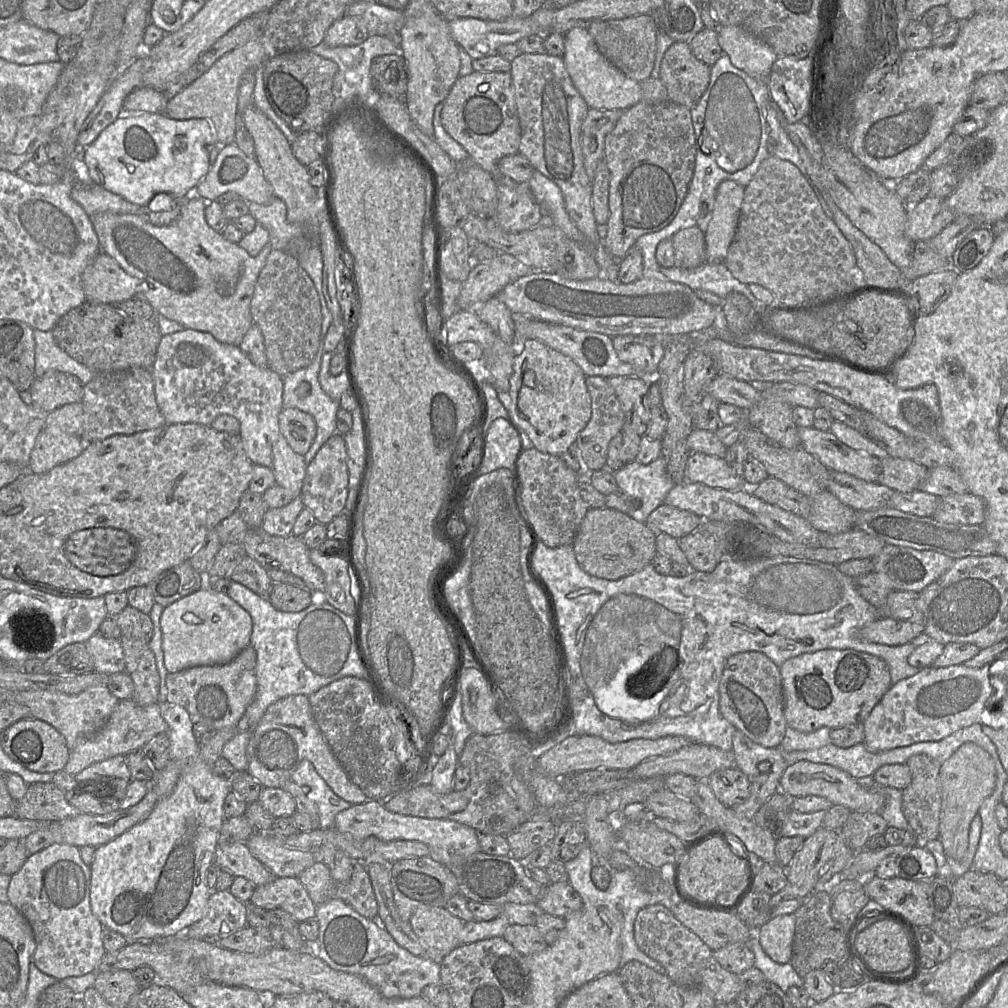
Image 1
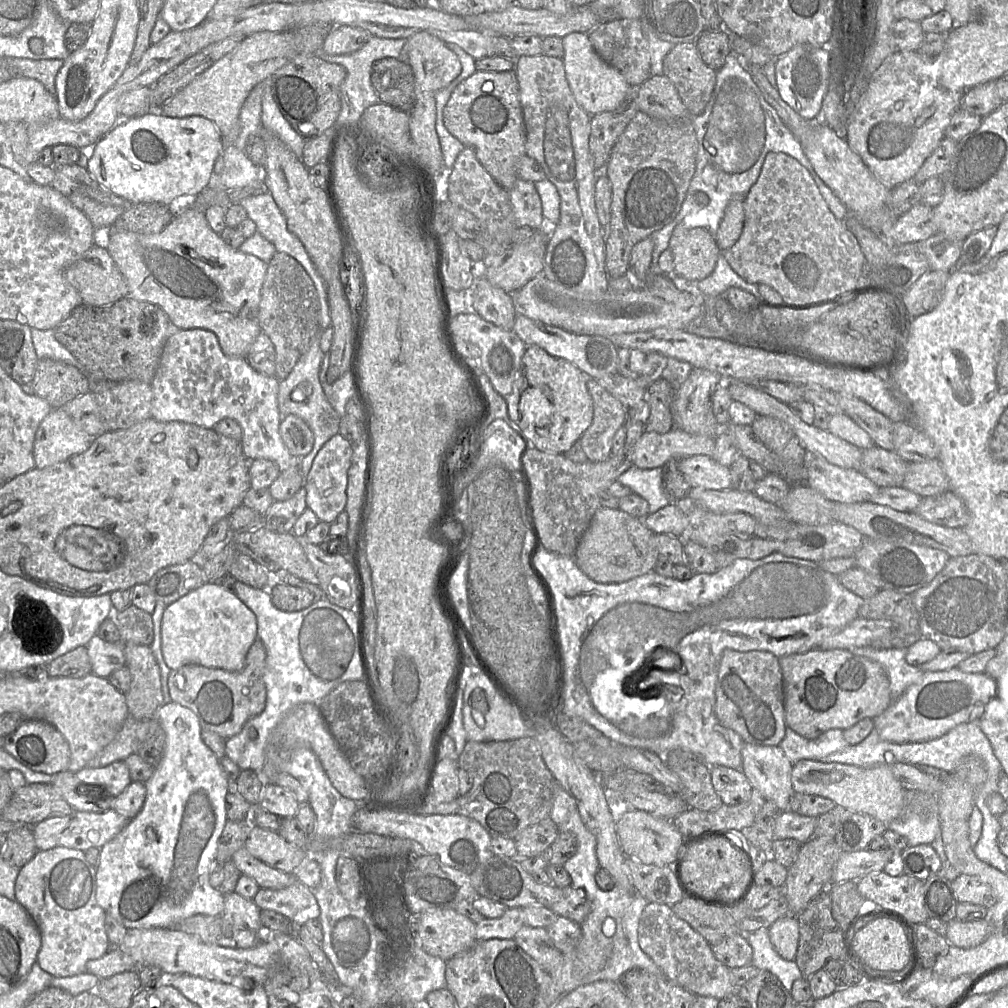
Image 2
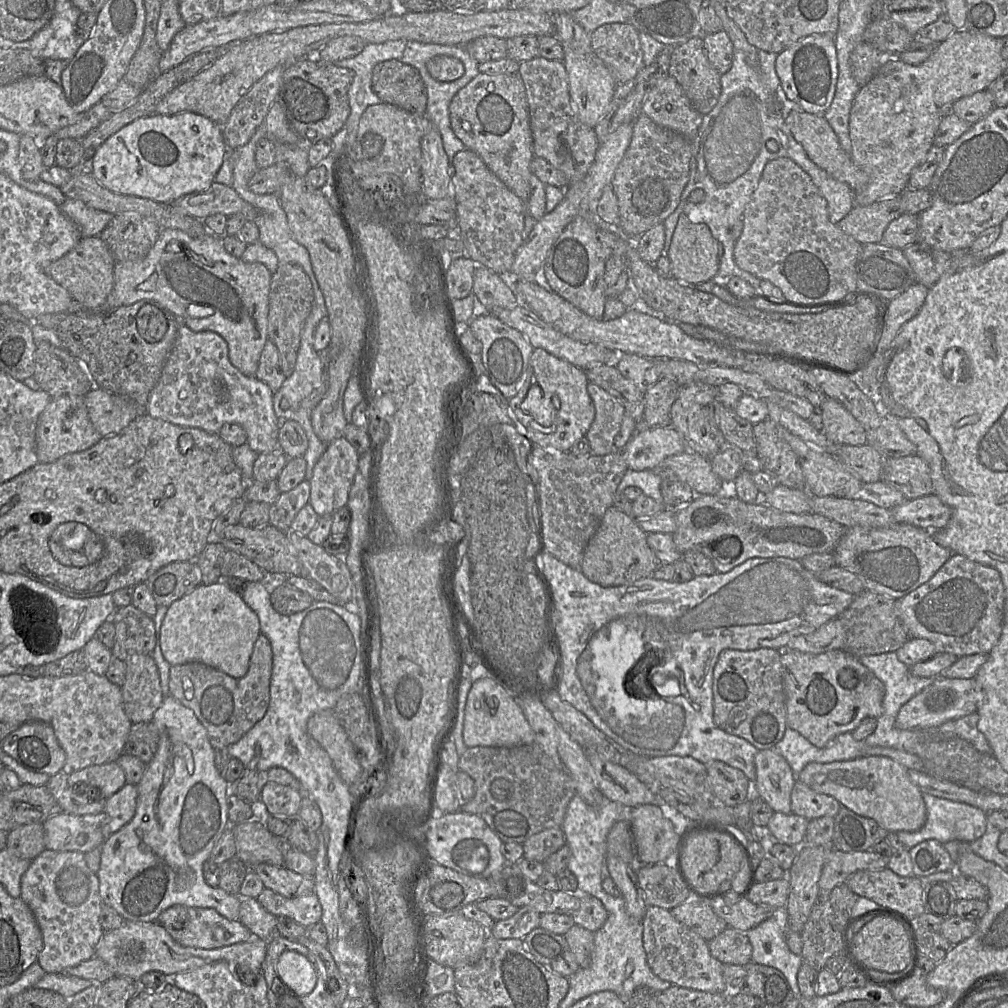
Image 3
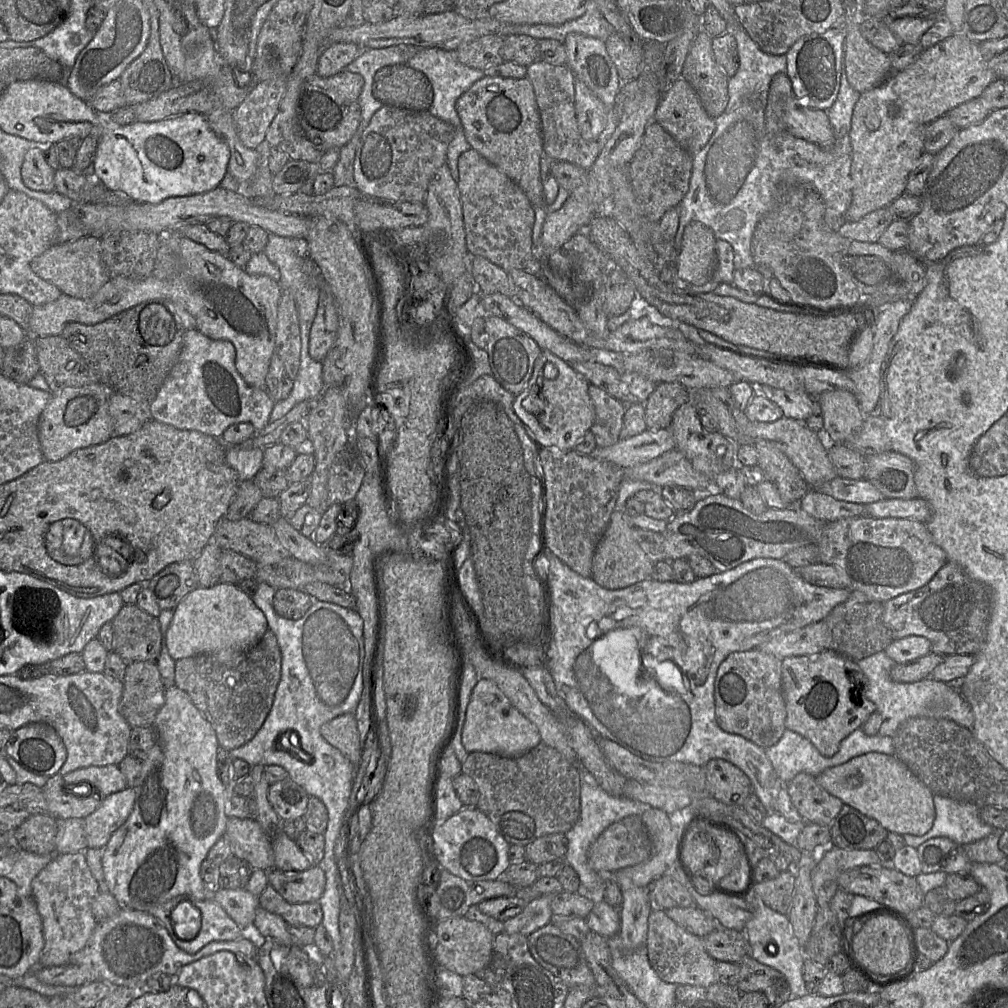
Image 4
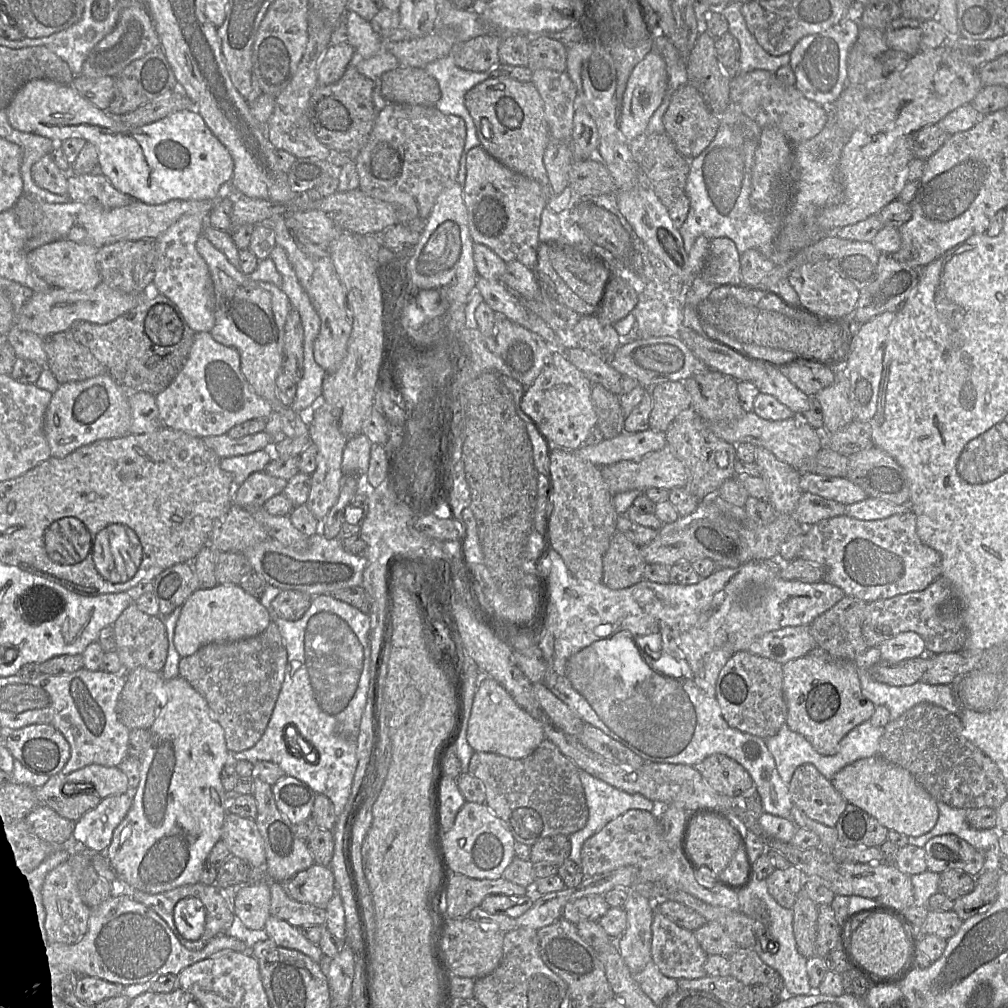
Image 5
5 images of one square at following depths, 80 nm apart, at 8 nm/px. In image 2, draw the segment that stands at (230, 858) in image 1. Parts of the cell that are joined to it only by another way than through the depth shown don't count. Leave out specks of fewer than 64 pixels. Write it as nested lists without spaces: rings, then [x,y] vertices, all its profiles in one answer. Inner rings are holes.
[[[245,847],[238,849],[231,861],[243,875],[254,879],[260,888],[283,889],[297,880],[294,874],[282,872],[253,857]]]

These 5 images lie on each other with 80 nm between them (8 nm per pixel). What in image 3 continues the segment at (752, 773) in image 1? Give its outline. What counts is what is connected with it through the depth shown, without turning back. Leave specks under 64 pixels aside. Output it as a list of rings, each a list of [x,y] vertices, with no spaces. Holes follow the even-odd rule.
[[[774,749],[759,750],[755,767],[753,793],[766,801],[775,813],[792,813],[791,793],[796,776],[786,759]]]

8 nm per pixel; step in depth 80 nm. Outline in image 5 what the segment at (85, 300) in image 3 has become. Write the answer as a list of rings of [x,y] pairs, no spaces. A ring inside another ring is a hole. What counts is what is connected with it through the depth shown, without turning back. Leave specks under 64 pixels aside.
[[[58,240],[28,252],[27,262],[31,269],[51,287],[71,291],[88,291],[102,283],[96,261],[97,252],[96,247],[88,244]]]

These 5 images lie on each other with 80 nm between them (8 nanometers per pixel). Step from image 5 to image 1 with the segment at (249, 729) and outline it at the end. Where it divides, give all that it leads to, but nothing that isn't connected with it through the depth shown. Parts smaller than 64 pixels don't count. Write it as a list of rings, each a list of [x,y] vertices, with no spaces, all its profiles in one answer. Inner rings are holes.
[[[249,645],[229,663],[168,673],[165,678],[166,702],[185,708],[193,724],[203,724],[215,731],[235,728],[257,691],[256,661],[256,651]]]

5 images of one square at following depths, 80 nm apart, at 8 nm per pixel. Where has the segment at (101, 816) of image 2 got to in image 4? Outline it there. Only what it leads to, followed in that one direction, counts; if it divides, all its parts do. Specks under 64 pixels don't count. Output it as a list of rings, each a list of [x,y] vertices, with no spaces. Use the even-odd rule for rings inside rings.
[[[57,818],[56,820],[56,854],[83,852],[88,848],[84,819]]]

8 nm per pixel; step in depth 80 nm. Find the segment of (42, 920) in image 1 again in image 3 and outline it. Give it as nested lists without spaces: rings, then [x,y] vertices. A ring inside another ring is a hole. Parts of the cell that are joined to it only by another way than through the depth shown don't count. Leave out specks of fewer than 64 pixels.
[[[46,849],[32,860],[21,877],[20,898],[34,914],[43,938],[43,949],[38,955],[37,963],[47,974],[62,973],[95,957],[97,944],[105,932],[100,923],[103,901],[99,892],[99,880],[97,874],[88,867],[84,854],[79,851]]]

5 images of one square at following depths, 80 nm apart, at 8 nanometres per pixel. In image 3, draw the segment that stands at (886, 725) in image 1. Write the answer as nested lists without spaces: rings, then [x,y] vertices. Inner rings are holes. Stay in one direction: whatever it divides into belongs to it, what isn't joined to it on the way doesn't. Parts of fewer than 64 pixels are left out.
[[[938,676],[899,710],[895,726],[901,730],[935,730],[947,721],[977,712],[979,689],[974,678],[956,679]]]

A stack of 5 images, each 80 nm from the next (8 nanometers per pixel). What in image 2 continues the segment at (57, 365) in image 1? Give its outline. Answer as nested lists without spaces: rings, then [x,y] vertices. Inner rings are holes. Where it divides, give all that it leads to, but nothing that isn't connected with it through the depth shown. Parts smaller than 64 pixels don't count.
[[[31,328],[32,342],[38,359],[52,359],[75,366],[85,372],[83,365],[55,338],[54,329]]]

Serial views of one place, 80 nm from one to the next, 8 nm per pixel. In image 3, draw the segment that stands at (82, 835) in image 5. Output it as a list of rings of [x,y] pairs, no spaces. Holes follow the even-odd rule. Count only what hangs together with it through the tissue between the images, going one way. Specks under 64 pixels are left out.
[[[126,783],[118,792],[106,799],[102,813],[106,837],[117,832],[133,818],[137,796],[136,785]]]

